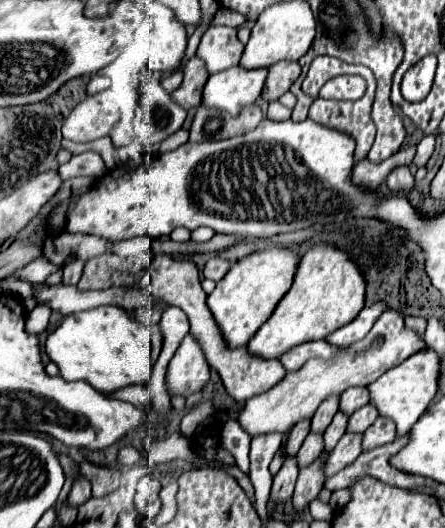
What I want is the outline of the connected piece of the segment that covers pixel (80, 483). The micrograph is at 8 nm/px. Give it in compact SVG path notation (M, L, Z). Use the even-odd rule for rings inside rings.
M77 478L73 484L73 490L69 494L69 504L71 506L81 506L91 498L91 484L85 478Z

